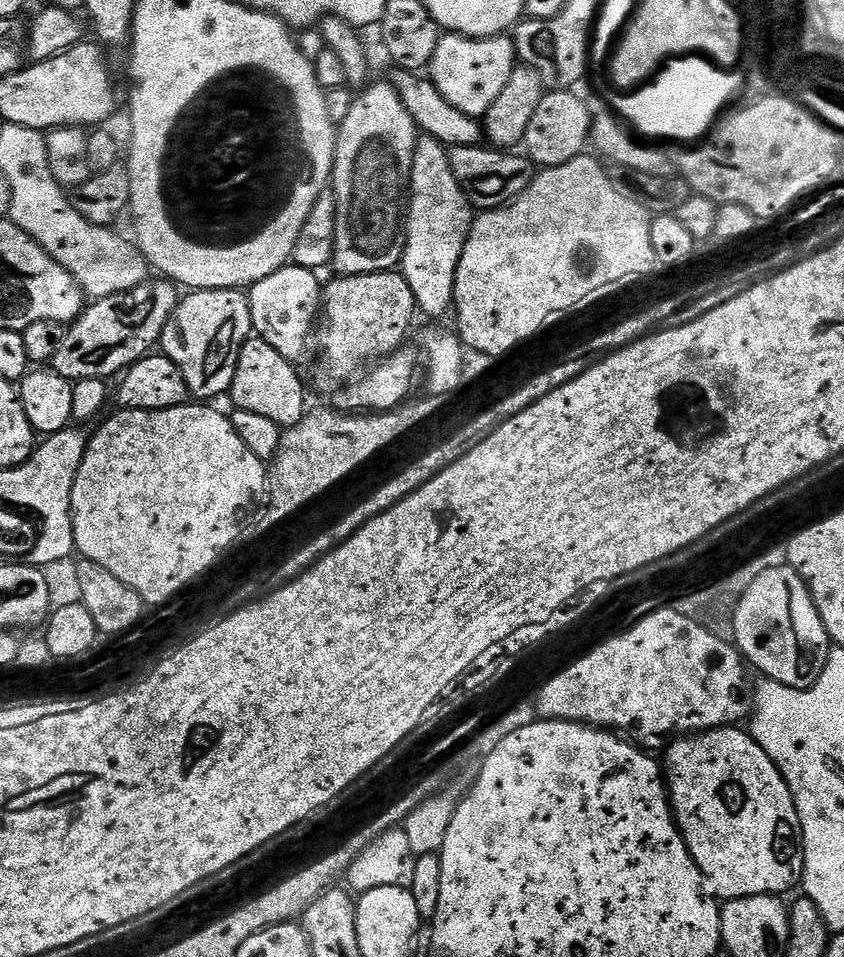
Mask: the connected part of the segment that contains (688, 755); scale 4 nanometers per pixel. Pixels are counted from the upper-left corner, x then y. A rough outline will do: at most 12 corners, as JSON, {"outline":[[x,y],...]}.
{"outline":[[740,726],[673,739],[672,815],[721,901],[804,875],[798,810]]}

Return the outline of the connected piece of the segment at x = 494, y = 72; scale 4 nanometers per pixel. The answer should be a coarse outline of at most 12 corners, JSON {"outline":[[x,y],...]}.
{"outline":[[444,34],[430,79],[483,118],[517,66],[507,35]]}

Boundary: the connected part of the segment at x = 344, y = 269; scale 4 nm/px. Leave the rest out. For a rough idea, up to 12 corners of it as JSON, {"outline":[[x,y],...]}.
{"outline":[[369,83],[336,133],[332,264],[404,257],[416,123]]}

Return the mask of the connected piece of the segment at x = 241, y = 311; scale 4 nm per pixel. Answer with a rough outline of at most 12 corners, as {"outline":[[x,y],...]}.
{"outline":[[202,288],[177,303],[159,351],[189,397],[231,393],[253,335],[248,292]]}

